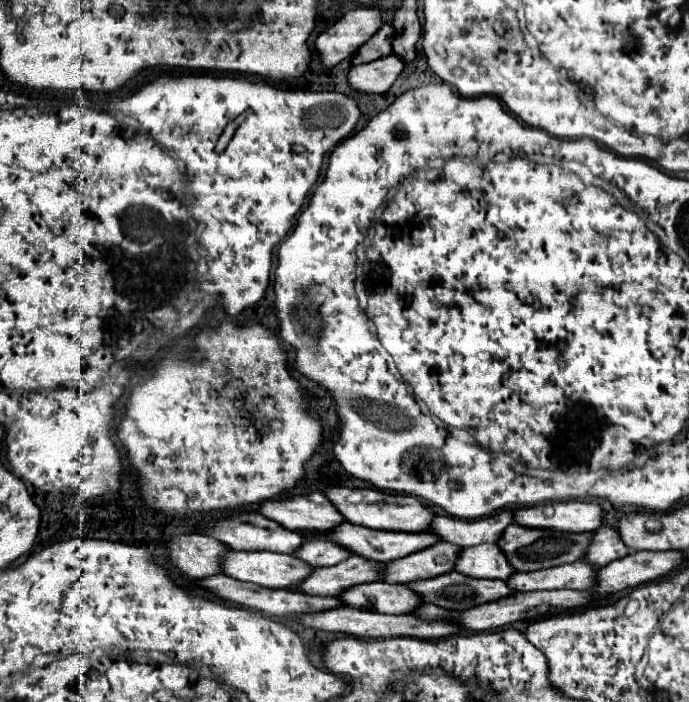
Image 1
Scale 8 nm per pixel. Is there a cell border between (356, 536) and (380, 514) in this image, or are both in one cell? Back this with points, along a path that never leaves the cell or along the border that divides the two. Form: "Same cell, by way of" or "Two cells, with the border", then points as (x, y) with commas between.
Two cells, with the border (346, 522), (354, 523), (355, 525), (360, 525), (363, 527), (368, 527), (369, 529), (376, 530), (402, 531), (409, 533), (428, 532)

